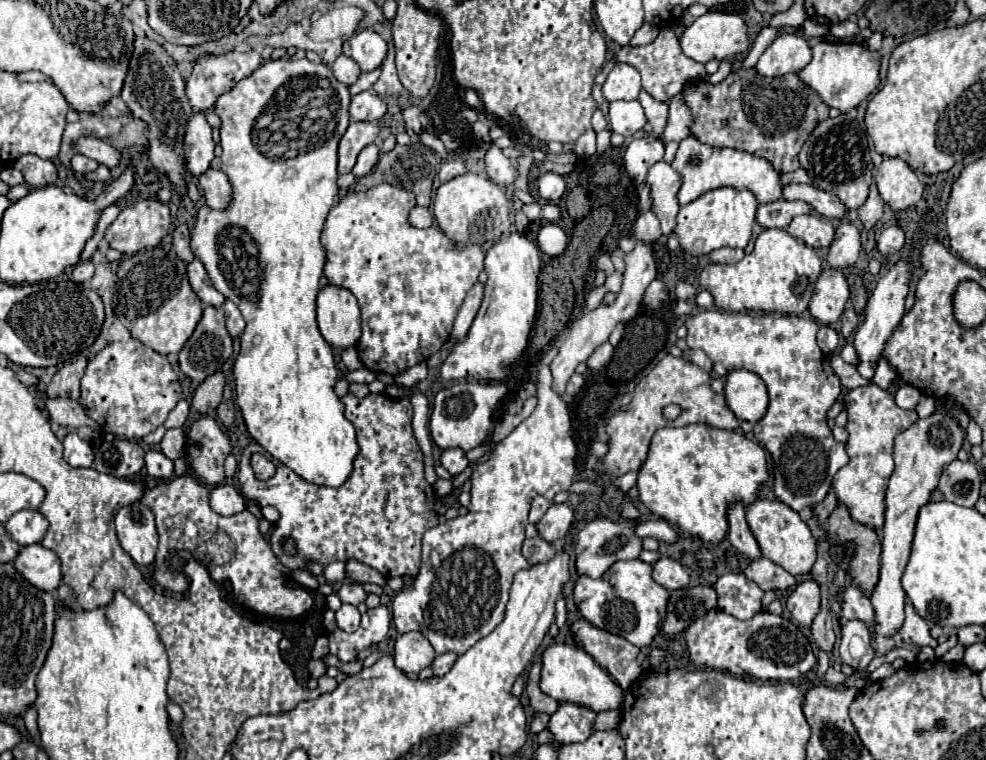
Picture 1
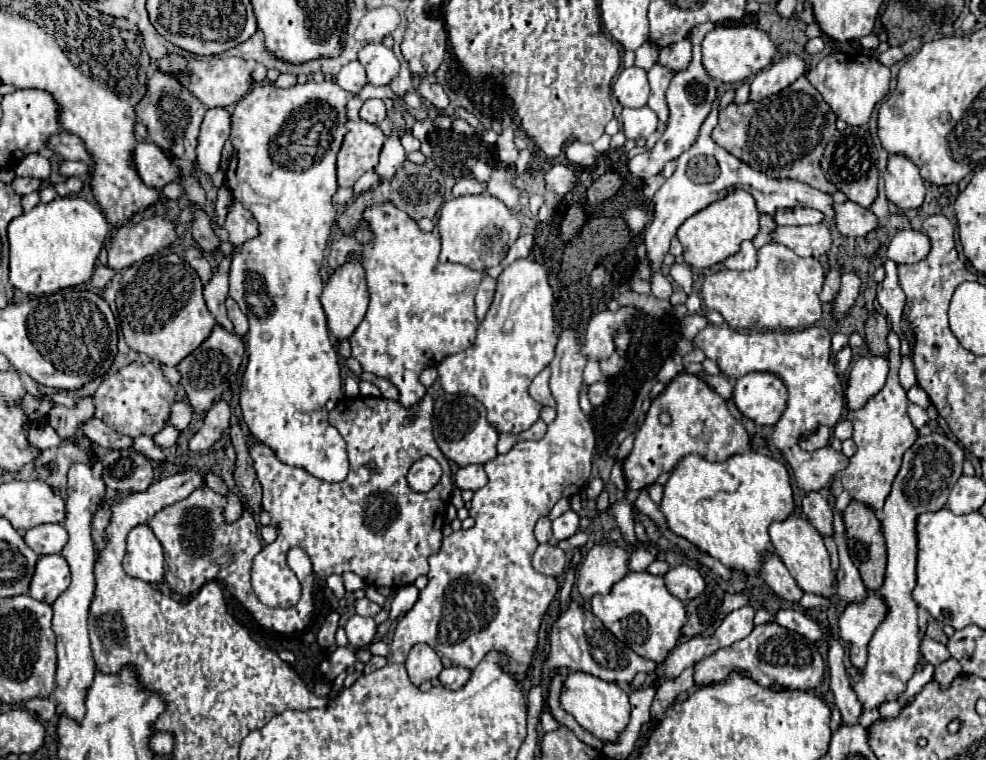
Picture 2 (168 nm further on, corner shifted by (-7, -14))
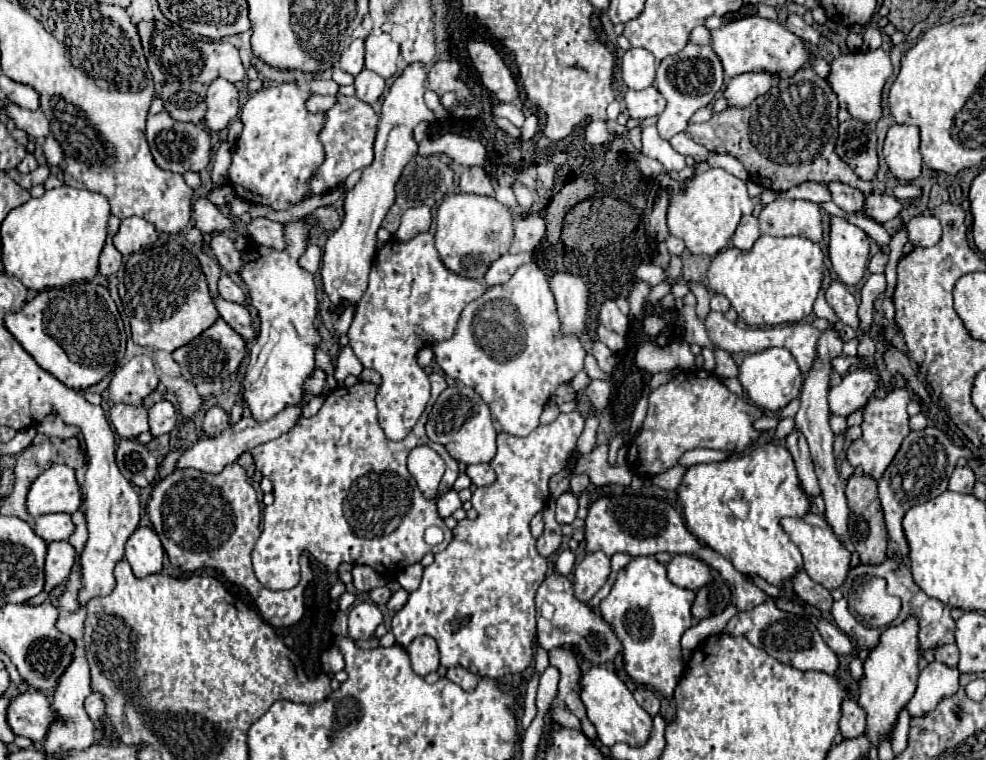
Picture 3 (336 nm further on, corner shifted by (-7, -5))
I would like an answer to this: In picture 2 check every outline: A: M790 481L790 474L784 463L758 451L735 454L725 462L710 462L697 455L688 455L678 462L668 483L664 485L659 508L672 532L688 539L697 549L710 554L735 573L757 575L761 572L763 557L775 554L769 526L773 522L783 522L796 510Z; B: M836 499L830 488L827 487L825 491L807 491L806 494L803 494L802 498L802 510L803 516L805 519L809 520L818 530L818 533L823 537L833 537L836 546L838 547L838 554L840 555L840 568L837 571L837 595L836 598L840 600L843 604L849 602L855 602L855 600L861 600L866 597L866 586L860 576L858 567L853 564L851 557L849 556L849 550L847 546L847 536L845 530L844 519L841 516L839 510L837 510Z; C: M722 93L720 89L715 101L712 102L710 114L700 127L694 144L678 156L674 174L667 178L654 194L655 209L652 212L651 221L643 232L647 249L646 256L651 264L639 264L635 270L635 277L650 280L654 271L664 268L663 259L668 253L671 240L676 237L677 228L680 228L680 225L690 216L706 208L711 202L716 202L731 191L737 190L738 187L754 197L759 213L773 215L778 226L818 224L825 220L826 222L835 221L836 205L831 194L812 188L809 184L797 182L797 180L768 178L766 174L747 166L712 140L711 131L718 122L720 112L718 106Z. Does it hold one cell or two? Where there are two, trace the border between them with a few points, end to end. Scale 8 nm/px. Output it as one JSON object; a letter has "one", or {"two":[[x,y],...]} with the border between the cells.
{"A":"one","B":{"two":[[826,491],[826,500],[832,513],[833,536]]},"C":{"two":[[773,215],[780,207],[809,206],[818,209],[825,219]]}}

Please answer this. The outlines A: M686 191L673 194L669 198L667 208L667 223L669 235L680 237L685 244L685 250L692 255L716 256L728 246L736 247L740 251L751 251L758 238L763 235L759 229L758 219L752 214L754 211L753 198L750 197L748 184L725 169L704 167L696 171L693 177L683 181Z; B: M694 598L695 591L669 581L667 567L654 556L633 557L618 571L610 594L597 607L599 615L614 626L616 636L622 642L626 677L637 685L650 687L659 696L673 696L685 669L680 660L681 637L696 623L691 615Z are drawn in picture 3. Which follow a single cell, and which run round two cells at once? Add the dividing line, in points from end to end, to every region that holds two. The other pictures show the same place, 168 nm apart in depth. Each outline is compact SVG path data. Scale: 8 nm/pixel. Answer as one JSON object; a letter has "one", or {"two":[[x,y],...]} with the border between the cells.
{"A":{"two":[[751,214],[746,213],[740,219],[731,236],[730,244]]},"B":"one"}

